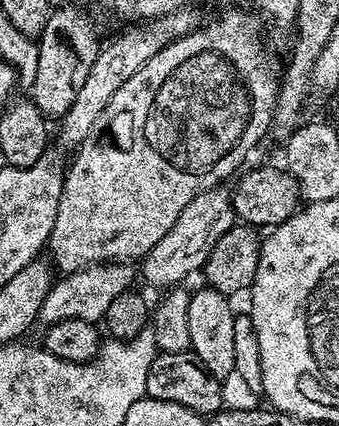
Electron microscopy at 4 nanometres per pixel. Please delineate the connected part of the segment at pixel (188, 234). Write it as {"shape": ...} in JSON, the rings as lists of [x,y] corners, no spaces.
{"shape":[[[217,186],[205,190],[180,212],[179,219],[168,230],[167,235],[141,261],[141,277],[143,274],[145,280],[154,286],[170,288],[184,281],[182,279],[186,276],[203,269],[214,244],[236,224],[233,195],[226,188]]]}

